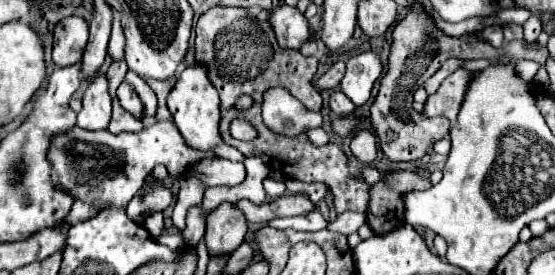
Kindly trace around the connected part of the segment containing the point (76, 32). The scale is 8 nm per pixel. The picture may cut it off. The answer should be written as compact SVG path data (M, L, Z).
M68 16L54 26L54 52L56 66L72 66L82 60L88 42L88 24L80 16Z

